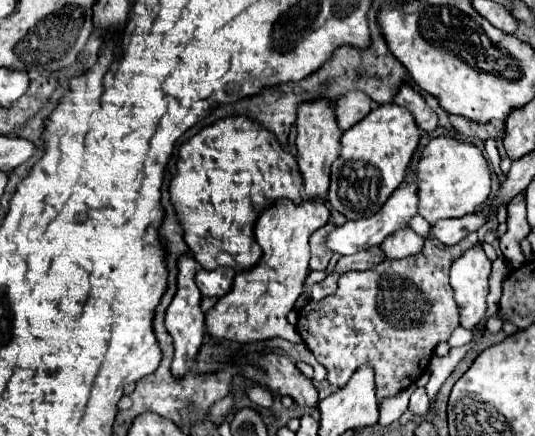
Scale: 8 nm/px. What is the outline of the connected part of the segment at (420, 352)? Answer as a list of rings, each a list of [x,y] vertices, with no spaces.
[[[474,232],[450,248],[430,240],[420,254],[402,260],[384,260],[364,272],[344,272],[334,294],[326,296],[320,302],[308,300],[306,306],[298,312],[296,328],[316,360],[326,368],[326,380],[342,388],[358,366],[370,364],[376,370],[378,400],[382,400],[384,396],[396,396],[406,386],[416,382],[426,372],[436,344],[448,340],[452,330],[458,326],[458,306],[454,302],[454,290],[448,284],[448,270],[456,258],[460,258],[470,246],[476,244],[478,238]]]

